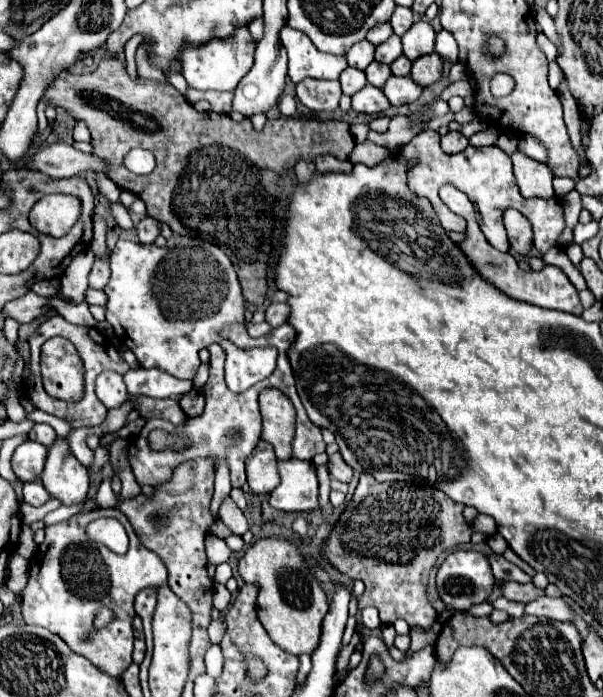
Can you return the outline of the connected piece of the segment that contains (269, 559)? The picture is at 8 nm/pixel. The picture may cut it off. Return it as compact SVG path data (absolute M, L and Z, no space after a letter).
M262 537L246 549L244 557L238 561L238 573L244 583L258 585L256 615L270 639L288 653L310 655L320 641L328 599L298 547L284 537Z

